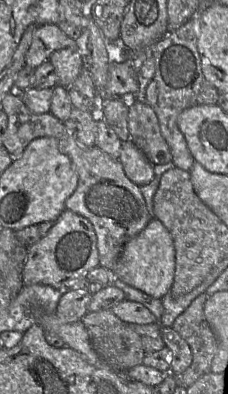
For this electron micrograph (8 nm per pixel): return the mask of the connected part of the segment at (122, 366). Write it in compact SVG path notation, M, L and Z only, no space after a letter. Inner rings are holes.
M111 310L88 312L81 318L81 322L88 332L93 349L108 366L119 372L126 372L143 364L146 353L142 346L142 337L133 330L130 324L123 322Z

